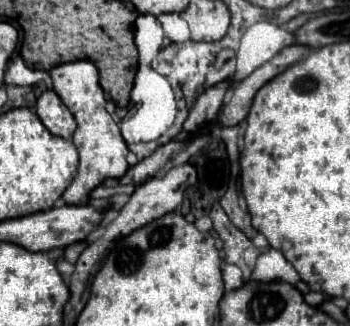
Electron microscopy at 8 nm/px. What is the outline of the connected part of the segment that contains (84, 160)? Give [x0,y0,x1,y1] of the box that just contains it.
[51,60,129,204]

